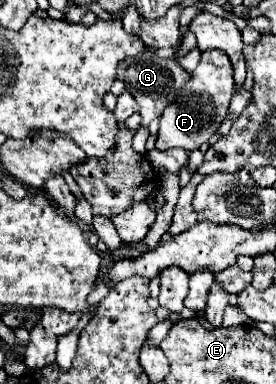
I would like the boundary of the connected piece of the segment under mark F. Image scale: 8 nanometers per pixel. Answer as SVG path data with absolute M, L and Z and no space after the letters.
M220 50L202 52L198 68L192 72L190 80L182 86L182 90L174 98L174 102L168 104L160 116L156 148L158 150L184 148L188 152L198 150L204 142L208 142L208 138L224 122L224 118L228 114L232 92L234 92L234 80L232 80L232 64L230 64L228 56Z

